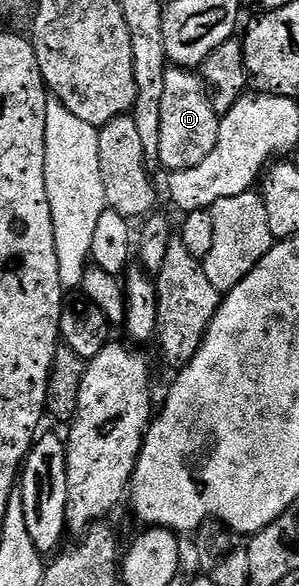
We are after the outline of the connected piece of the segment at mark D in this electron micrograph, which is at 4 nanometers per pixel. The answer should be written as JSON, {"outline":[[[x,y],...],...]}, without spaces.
{"outline":[[[171,66],[164,76],[166,86],[163,89],[162,105],[160,107],[160,158],[159,162],[169,172],[193,168],[207,159],[218,144],[218,134],[221,129],[220,115],[211,106],[204,80],[198,73],[190,69]]]}

